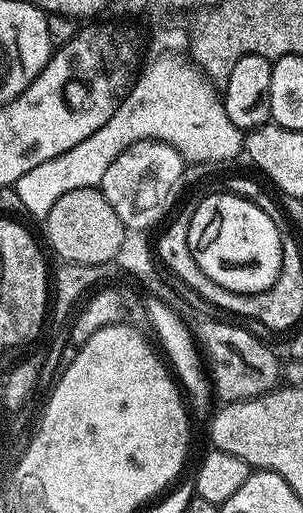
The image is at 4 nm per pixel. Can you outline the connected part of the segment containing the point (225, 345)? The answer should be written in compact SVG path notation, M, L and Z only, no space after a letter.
M217 317L213 323L199 324L198 342L205 356L205 367L209 372L210 387L216 400L224 404L240 403L255 399L276 390L279 379L279 363L275 355L254 335L243 327L234 327Z

